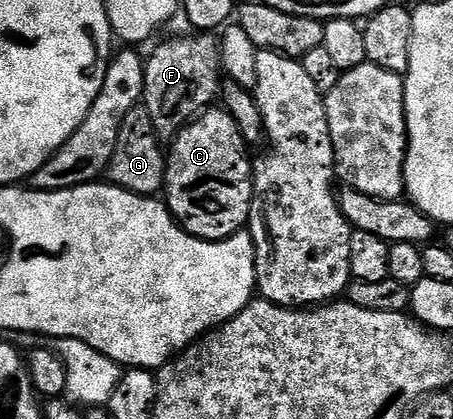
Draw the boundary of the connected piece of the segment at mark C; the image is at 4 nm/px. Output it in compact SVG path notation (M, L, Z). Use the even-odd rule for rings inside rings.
M209 109L203 115L196 116L187 127L176 132L171 140L172 151L167 152L164 168L163 198L172 213L172 218L184 228L188 234L199 239L219 241L229 239L245 230L252 204L252 172L253 160L248 160L249 144L245 143L234 117L230 117L227 109Z

